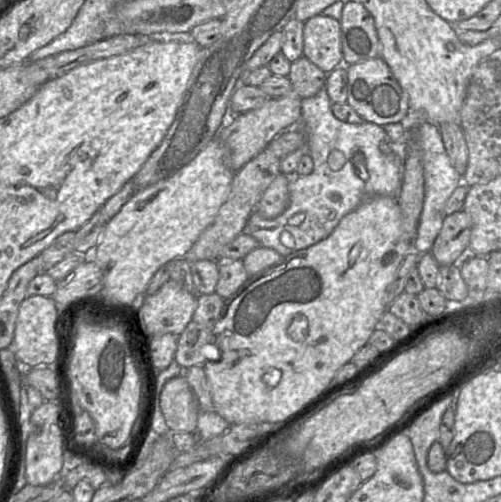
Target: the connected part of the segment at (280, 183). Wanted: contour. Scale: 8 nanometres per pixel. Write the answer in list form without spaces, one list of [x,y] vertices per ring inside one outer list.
[[[279,173],[258,201],[255,211],[267,219],[281,215],[290,204],[289,183],[291,178]]]

